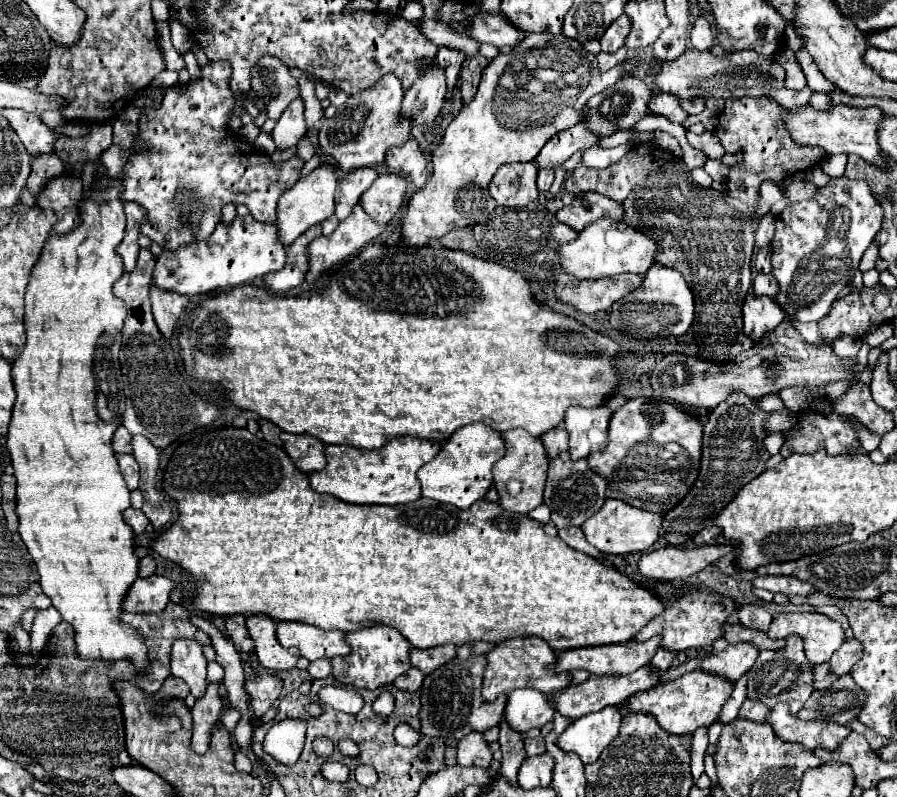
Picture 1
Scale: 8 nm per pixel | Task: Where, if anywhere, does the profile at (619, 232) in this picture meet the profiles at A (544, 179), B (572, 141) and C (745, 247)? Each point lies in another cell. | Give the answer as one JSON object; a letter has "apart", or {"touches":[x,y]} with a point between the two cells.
{"A":"apart","B":"apart","C":{"touches":[646,236]}}

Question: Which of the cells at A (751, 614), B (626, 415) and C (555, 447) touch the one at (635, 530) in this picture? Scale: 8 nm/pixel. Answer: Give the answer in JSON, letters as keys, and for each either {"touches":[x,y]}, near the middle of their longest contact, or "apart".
{"A":"apart","B":{"touches":[635,506]},"C":"apart"}

